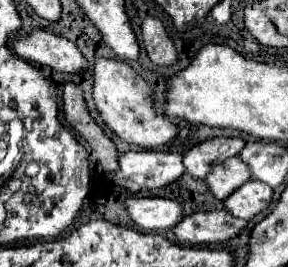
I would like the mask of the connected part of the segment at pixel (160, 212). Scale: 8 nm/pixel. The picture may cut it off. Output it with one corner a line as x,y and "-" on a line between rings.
128,197
124,207
130,219
144,231
170,229
182,219
182,207
162,197

